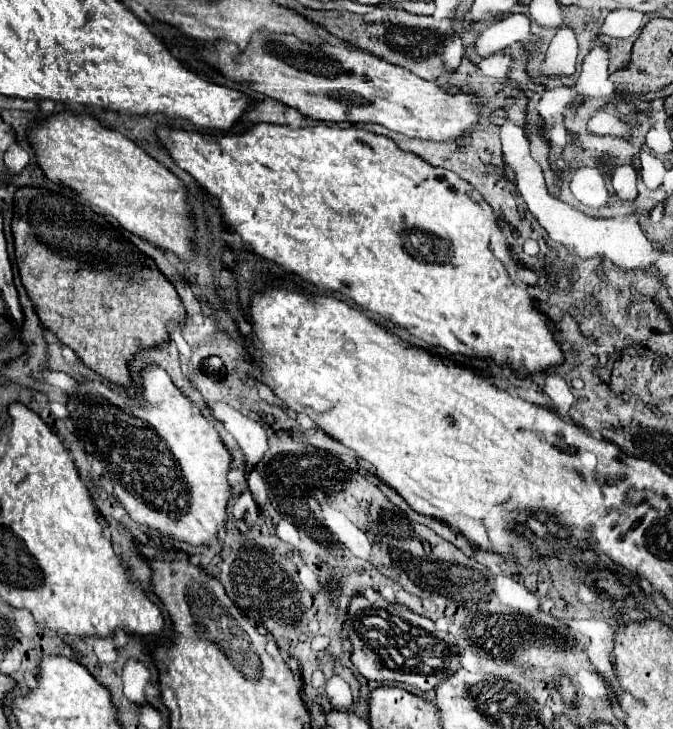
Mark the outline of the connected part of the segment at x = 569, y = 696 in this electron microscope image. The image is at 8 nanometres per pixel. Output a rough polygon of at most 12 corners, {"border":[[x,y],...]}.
{"border":[[566,675],[558,681],[564,703],[576,703],[576,687]]}

